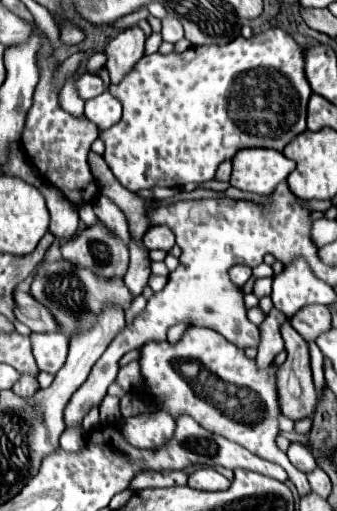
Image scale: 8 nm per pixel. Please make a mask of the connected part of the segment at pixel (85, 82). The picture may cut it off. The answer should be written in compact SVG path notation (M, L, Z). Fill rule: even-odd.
M85 73L85 75L81 75L81 77L77 79L77 89L79 89L79 95L81 95L85 101L91 99L91 97L101 95L103 91L107 91L105 81L103 81L101 77L97 77L97 75L91 75L91 73Z

